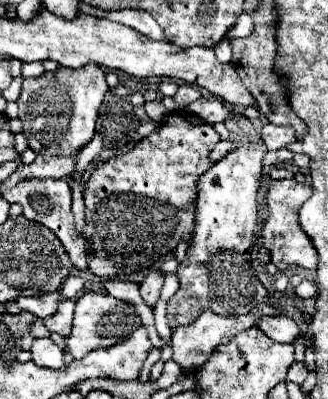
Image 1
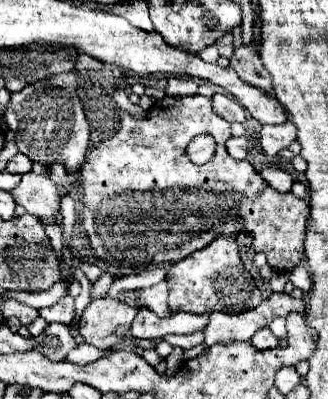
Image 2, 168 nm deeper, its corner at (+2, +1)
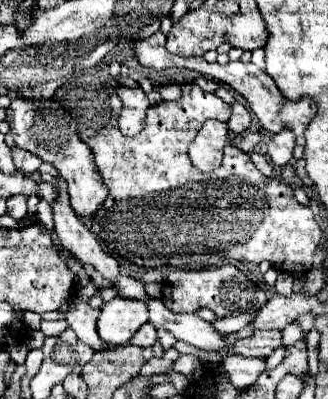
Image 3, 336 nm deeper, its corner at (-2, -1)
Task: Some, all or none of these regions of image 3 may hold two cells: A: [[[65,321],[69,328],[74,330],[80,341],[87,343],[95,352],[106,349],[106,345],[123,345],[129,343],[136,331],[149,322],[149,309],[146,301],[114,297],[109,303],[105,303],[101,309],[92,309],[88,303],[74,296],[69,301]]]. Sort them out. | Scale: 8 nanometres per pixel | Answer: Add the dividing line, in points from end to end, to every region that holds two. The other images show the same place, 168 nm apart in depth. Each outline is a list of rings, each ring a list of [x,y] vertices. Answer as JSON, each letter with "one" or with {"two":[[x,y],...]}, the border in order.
{"A":{"two":[[101,309],[96,321],[96,330],[107,344]]}}

